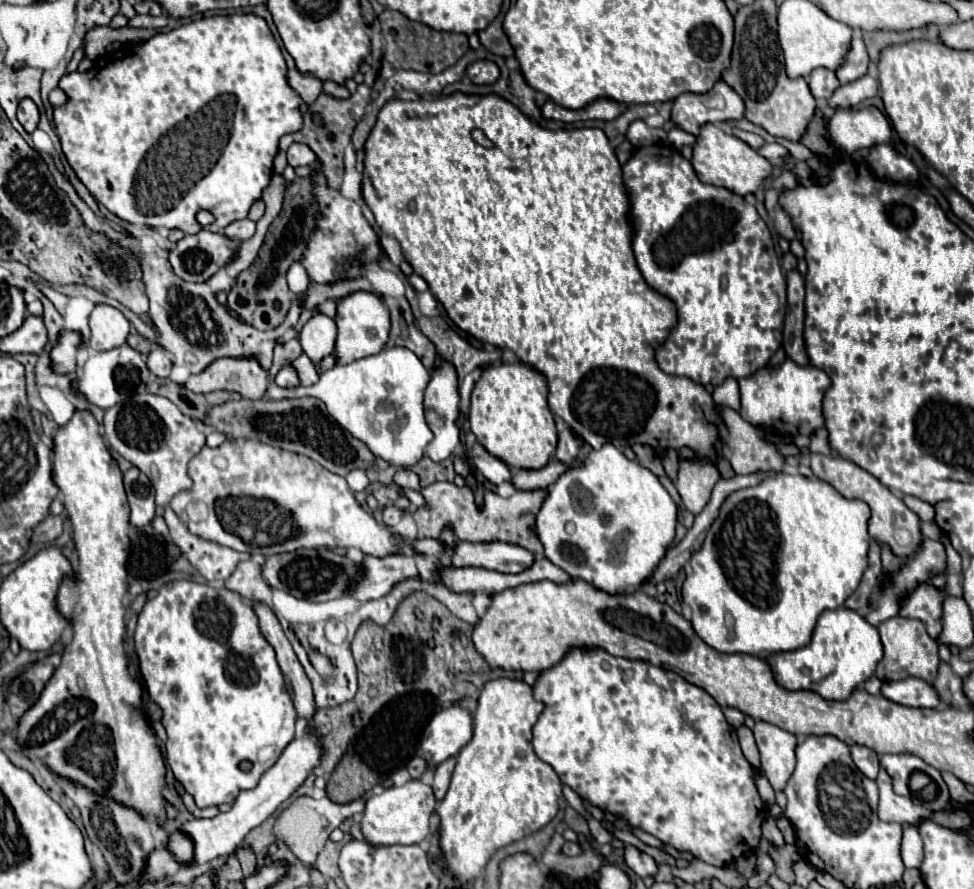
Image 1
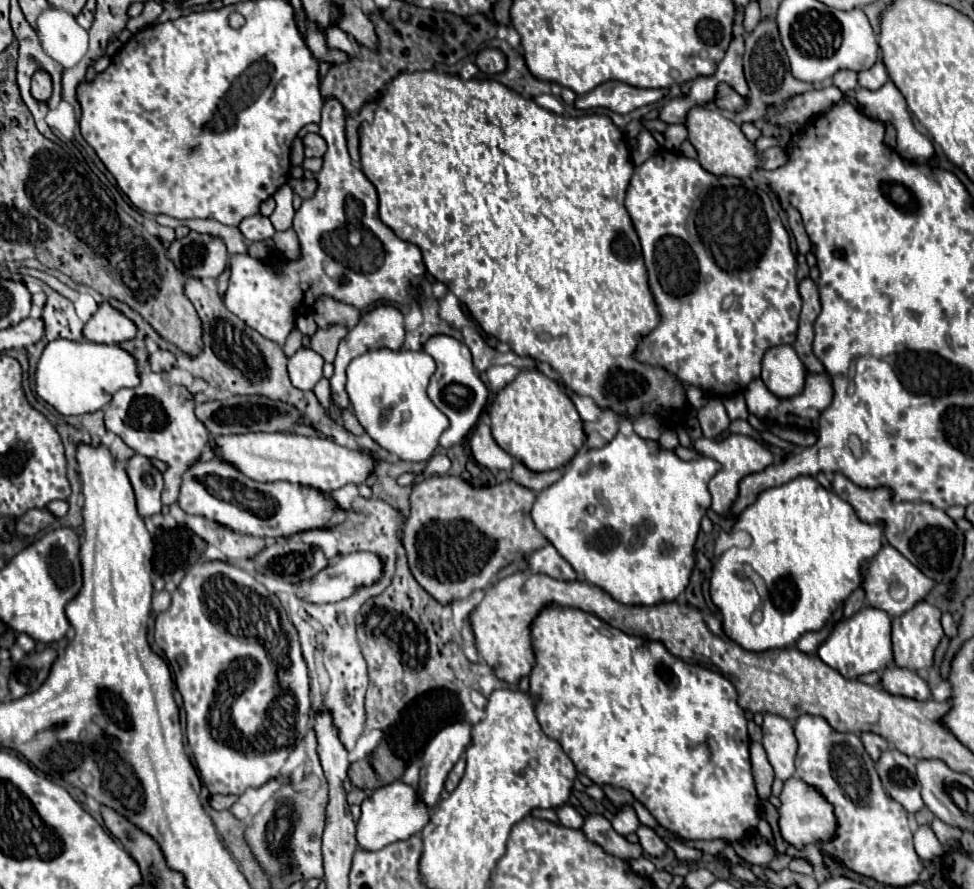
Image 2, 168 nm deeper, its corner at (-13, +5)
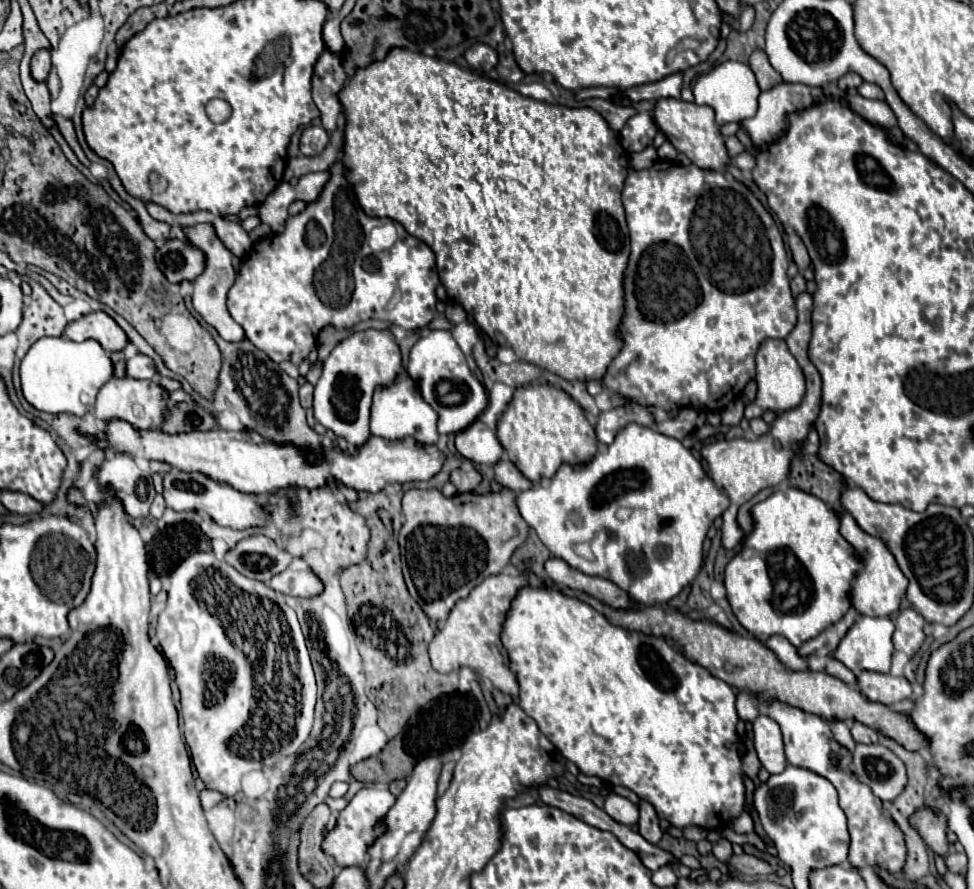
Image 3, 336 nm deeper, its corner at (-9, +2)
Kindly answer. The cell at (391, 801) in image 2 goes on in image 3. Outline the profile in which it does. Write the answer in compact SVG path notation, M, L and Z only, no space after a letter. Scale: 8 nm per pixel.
M386 786L362 788L350 800L350 804L338 814L336 826L326 834L322 842L324 852L330 854L340 866L362 866L362 860L366 858L370 844L374 844L374 840L378 840L378 836L386 832L386 824L382 824L382 816L386 816L386 812L394 806L394 800L396 796Z

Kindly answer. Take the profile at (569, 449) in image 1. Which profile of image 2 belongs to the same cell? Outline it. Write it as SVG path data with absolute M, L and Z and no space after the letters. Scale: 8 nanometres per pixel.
M606 409L598 421L584 423L584 431L588 435L588 447L602 447L614 439L620 427L620 415Z

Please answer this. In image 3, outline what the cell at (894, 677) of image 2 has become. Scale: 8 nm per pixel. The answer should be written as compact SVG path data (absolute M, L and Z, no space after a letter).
M862 672L858 676L858 684L860 684L860 690L864 696L868 696L874 702L886 704L886 706L912 696L912 686L904 676L896 678L892 674Z

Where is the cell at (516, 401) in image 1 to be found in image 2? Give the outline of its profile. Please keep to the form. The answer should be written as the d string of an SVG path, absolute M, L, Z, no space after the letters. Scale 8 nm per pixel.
M522 371L506 385L490 407L492 435L498 445L530 471L560 469L586 443L584 423L570 397L540 371Z

